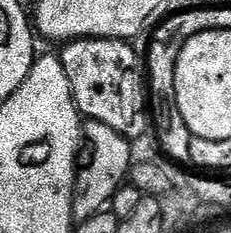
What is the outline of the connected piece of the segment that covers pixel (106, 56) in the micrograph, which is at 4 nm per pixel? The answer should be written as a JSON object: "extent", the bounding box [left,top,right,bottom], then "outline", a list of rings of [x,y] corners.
{"extent":[61,39,149,141],"outline":[[[73,39],[61,51],[75,106],[84,120],[109,125],[118,135],[136,141],[149,131],[149,82],[145,59],[122,39]]]}

